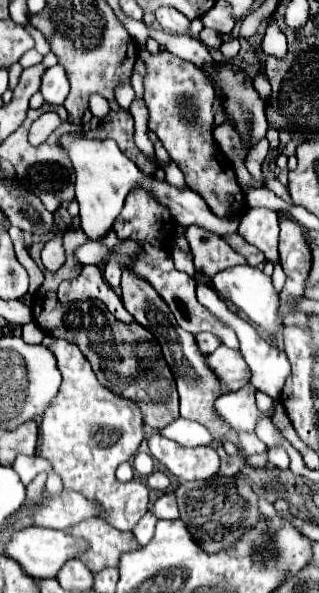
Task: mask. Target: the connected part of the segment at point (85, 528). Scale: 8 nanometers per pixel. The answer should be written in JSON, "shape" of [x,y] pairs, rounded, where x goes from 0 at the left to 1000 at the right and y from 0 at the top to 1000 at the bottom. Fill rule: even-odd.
{"shape":[[[279,874],[216,890],[216,901],[254,904],[279,914],[279,927],[248,944],[292,965],[323,958],[367,958],[373,934],[442,924],[411,897],[373,897],[317,874]]]}

